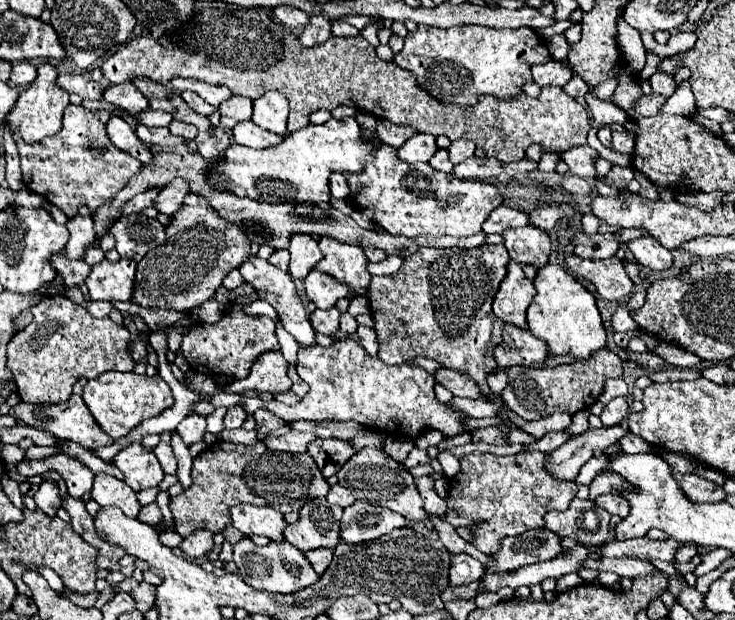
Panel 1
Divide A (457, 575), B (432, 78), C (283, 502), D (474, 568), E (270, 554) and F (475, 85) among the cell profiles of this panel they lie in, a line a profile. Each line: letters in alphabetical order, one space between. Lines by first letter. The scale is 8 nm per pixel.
A D
B F
C
E

